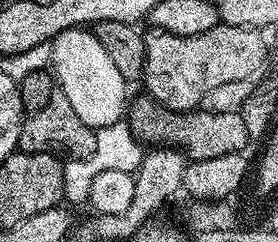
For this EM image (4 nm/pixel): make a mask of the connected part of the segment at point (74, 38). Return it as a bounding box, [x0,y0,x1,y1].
[50,27,128,130]

